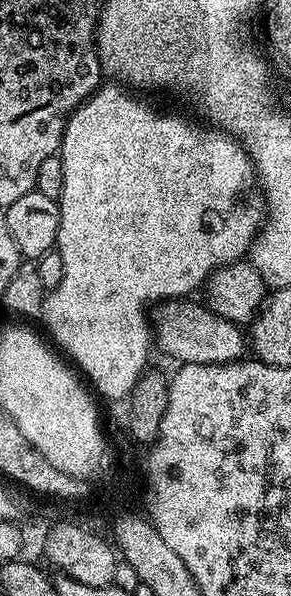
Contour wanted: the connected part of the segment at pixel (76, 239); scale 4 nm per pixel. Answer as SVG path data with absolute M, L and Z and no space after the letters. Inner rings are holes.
M104 82L99 90L71 112L63 127L63 139L59 143L57 152L63 180L57 200L59 228L55 242L55 247L61 257L63 276L56 287L46 292L41 312L41 320L43 319L44 325L47 326L48 333L71 354L70 362L84 376L87 374L91 378L90 386L96 392L99 390L107 399L126 400L135 388L135 382L140 379L144 371L148 370L147 358L151 355L151 347L153 351L153 327L149 322L149 315L146 315L147 306L150 303L158 305L168 299L194 296L191 294L198 287L200 290L216 269L224 267L226 263L240 262L250 252L251 243L265 222L265 200L257 182L255 166L238 139L218 129L203 131L201 124L190 123L183 115L166 115L165 112L150 107L145 100L138 99L135 95L138 94L132 93L118 82Z

